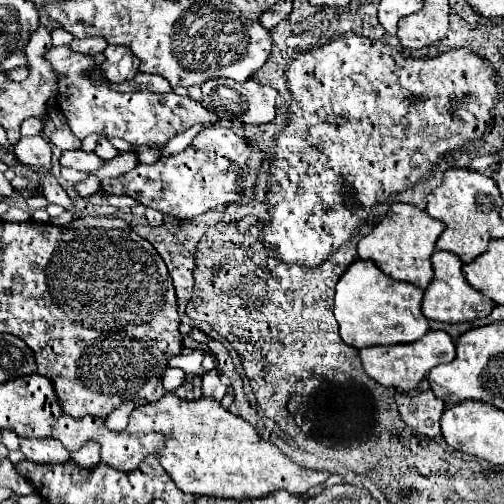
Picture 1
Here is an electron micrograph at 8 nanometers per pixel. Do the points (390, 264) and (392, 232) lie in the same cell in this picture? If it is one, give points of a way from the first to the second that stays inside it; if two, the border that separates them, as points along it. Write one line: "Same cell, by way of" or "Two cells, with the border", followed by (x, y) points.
Same cell, by way of (390, 248)

